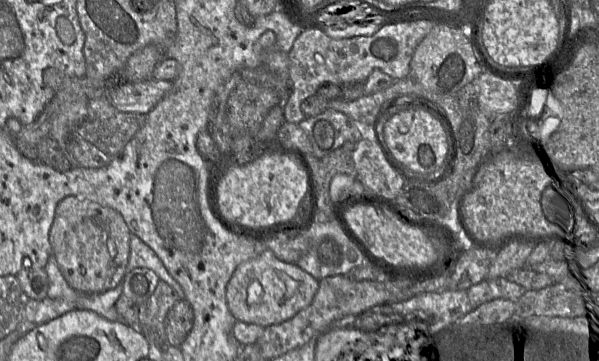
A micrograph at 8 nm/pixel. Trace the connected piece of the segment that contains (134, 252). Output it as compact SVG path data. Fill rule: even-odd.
M131 233L127 272L135 268L148 268L154 271L161 280L165 281L176 291L181 299L186 300L183 288L168 272L157 254L138 236Z

